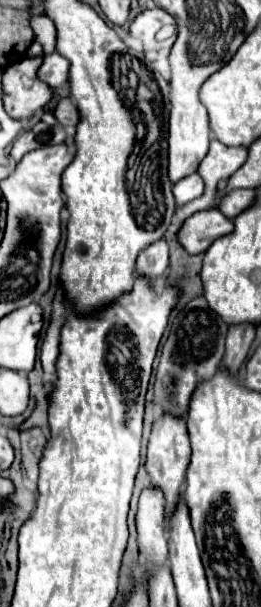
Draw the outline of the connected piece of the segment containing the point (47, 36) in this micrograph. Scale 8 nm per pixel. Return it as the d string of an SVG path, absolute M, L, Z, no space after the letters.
M31 17L31 27L35 31L35 41L43 45L43 53L49 55L55 51L55 23L49 17Z

